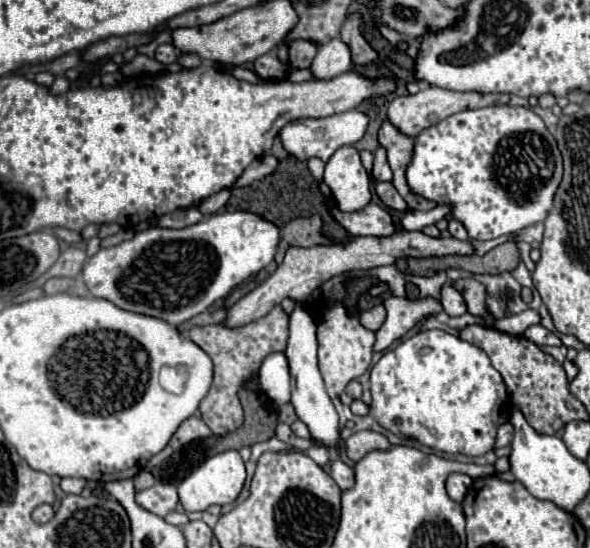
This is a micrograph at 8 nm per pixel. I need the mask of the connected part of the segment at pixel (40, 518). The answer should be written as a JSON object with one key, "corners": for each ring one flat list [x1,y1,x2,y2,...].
{"corners":[[39,505,35,511,33,511,33,519,37,523,47,523,49,519,53,519,53,507,51,505]]}

